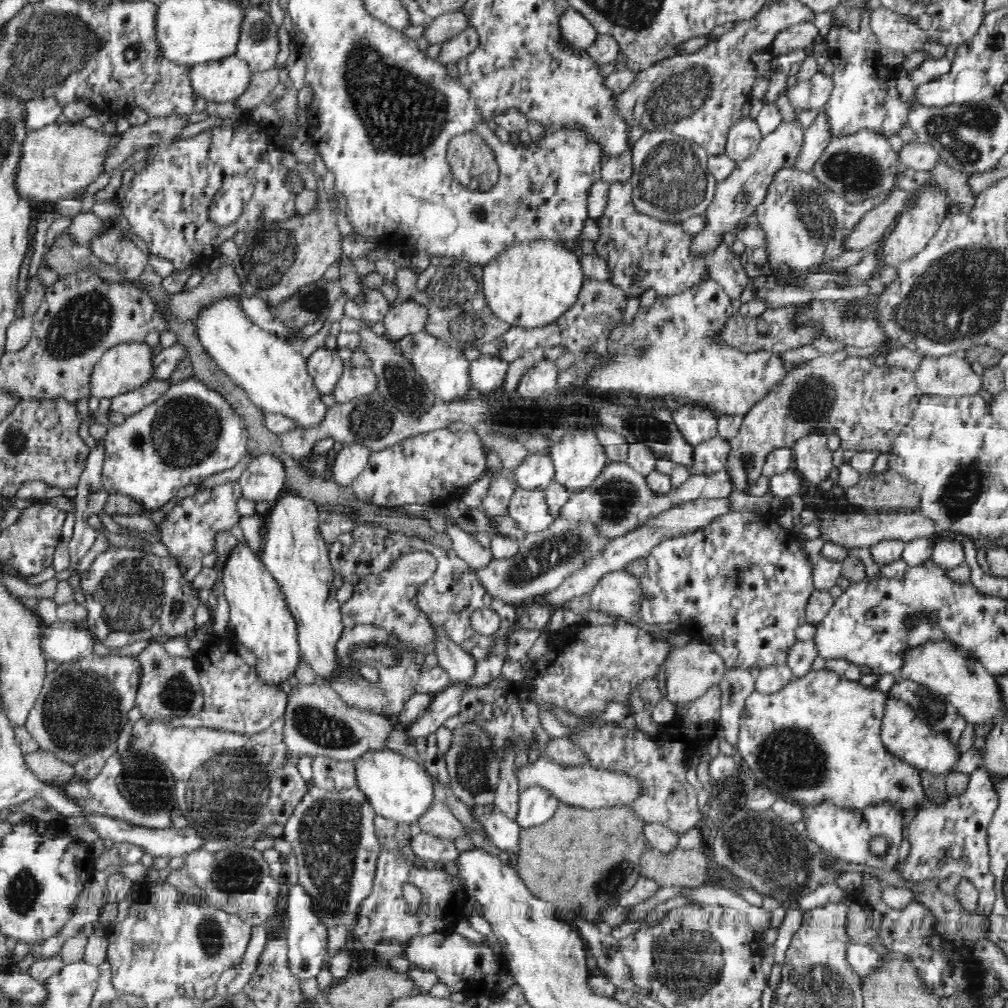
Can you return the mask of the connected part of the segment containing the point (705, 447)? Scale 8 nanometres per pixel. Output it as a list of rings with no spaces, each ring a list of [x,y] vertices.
[[[716,435],[694,447],[694,468],[691,474],[718,472],[726,467],[731,446],[727,439]]]

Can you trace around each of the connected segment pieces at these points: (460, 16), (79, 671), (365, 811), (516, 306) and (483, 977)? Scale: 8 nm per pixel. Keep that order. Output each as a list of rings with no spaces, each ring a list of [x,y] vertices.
[[[462,10],[442,14],[433,18],[423,34],[428,44],[442,44],[454,38],[470,26],[470,15]]]
[[[92,652],[87,657],[82,657],[73,663],[62,663],[56,670],[47,673],[43,690],[30,710],[25,728],[31,738],[34,738],[34,743],[39,749],[52,752],[61,760],[74,765],[82,756],[101,752],[112,742],[118,740],[118,734],[129,721],[128,712],[136,706],[135,701],[142,680],[142,661],[138,655],[104,654],[104,656],[99,656]]]
[[[310,786],[306,796],[302,798],[302,802],[294,811],[294,815],[284,826],[282,836],[292,843],[294,854],[296,854],[300,868],[297,884],[311,898],[311,911],[318,919],[318,924],[326,929],[343,926],[351,933],[352,928],[358,924],[362,902],[372,892],[378,856],[383,848],[375,830],[378,815],[364,791],[358,786],[342,791],[327,791],[322,790],[321,787]]]
[[[530,241],[526,243],[515,243],[484,268],[485,280],[484,298],[492,310],[492,314],[508,321],[510,326],[524,328],[540,328],[556,322],[566,310],[574,306],[578,300],[587,278],[581,266],[579,252],[573,252],[564,248],[560,243],[553,241]]]
[[[456,930],[448,933],[428,933],[426,936],[416,936],[414,940],[410,940],[405,948],[405,957],[410,961],[411,967],[426,970],[436,973],[440,977],[440,982],[444,982],[450,992],[461,992],[467,998],[470,996],[503,996],[515,983],[515,978],[512,976],[507,959],[503,951],[496,952],[488,947],[486,939],[481,941],[472,941],[472,939],[458,933]]]

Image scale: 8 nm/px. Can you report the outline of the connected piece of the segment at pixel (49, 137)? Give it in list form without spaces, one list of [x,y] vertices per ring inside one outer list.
[[[52,123],[31,130],[22,148],[22,160],[16,174],[16,185],[23,196],[34,204],[51,204],[73,199],[76,192],[85,190],[104,173],[106,160],[118,144],[119,134],[106,134],[106,130],[93,130],[80,123]]]

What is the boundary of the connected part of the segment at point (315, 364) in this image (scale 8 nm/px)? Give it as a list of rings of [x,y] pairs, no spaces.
[[[320,346],[313,352],[307,358],[306,366],[316,388],[322,394],[333,394],[345,369],[345,363],[340,359],[337,349],[330,350],[326,346]]]

